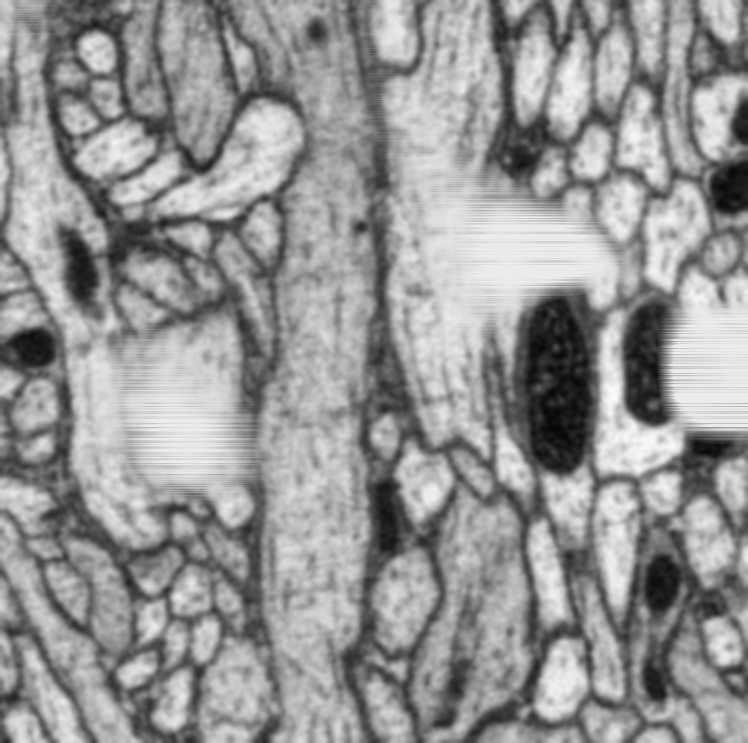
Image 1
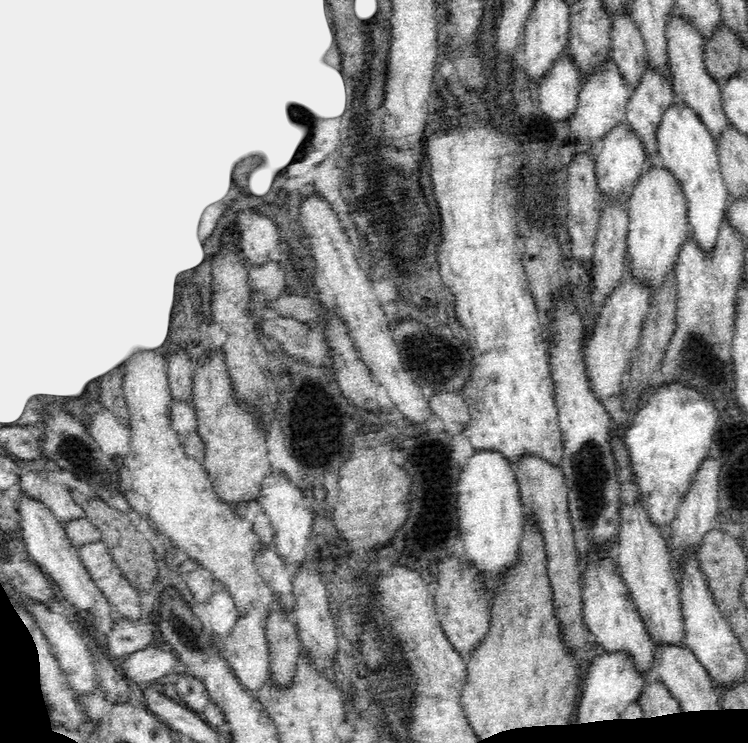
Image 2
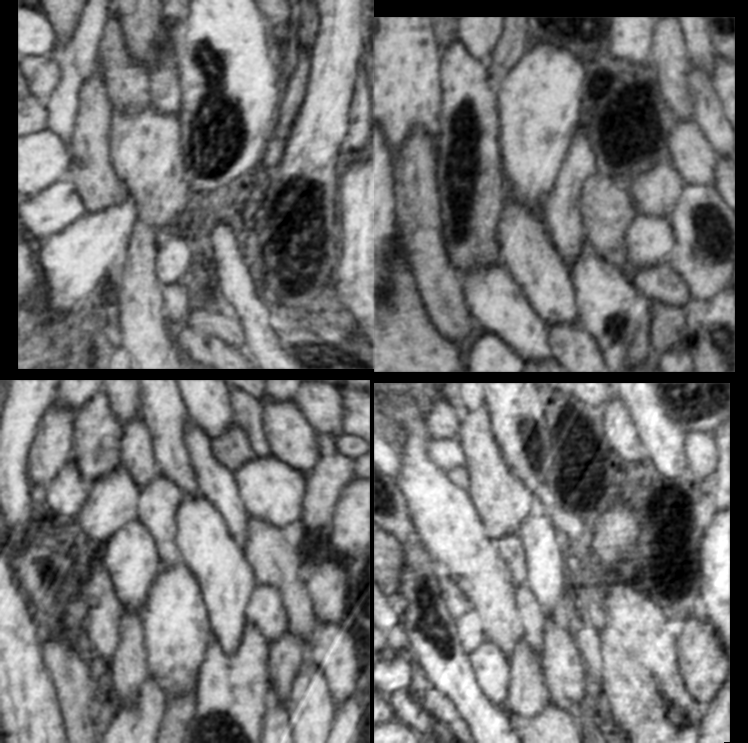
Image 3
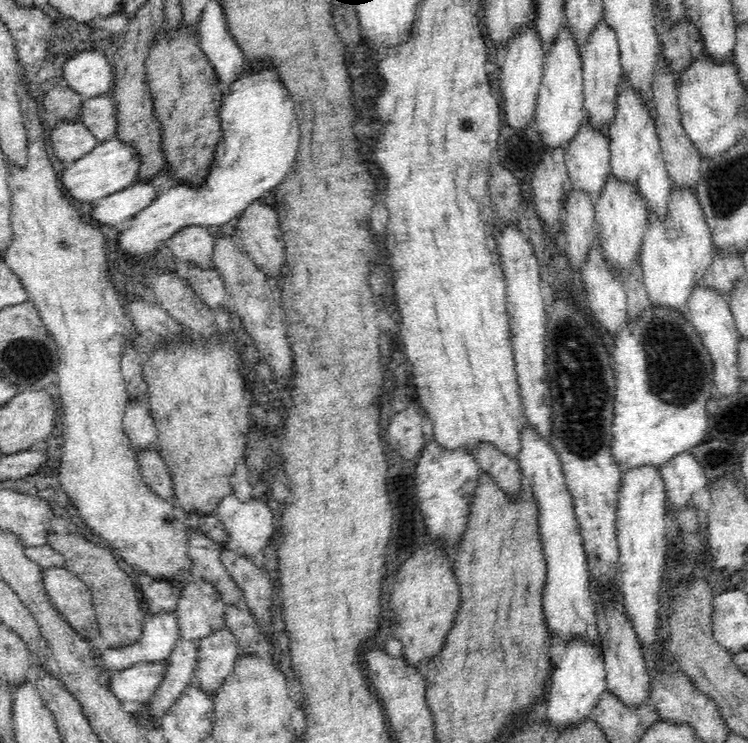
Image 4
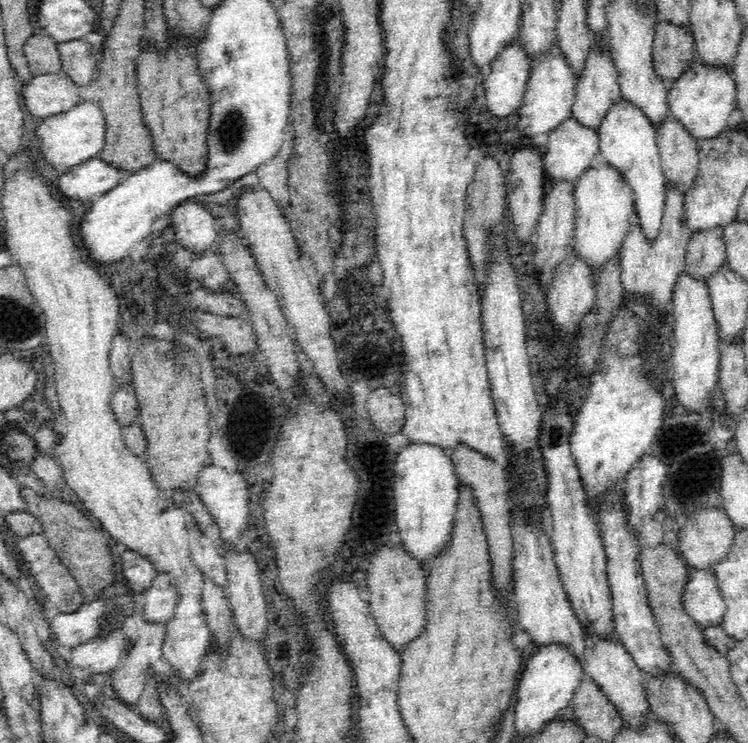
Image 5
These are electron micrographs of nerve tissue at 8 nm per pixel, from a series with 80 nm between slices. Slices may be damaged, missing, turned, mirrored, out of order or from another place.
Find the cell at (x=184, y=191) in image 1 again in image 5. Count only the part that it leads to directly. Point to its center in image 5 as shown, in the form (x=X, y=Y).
(x=245, y=59)

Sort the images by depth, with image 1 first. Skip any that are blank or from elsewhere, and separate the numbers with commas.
1, 4, 5, 2, 3

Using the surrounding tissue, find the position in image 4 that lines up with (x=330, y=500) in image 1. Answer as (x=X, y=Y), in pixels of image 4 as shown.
(x=352, y=498)

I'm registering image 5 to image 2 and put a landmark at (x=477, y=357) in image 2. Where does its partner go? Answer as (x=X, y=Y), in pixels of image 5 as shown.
(x=416, y=362)

